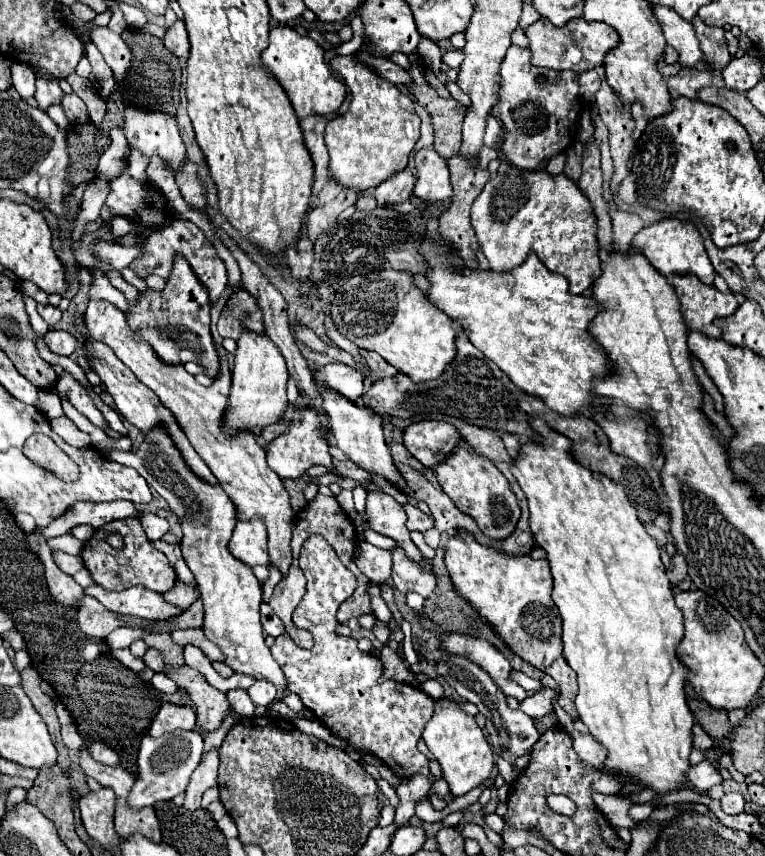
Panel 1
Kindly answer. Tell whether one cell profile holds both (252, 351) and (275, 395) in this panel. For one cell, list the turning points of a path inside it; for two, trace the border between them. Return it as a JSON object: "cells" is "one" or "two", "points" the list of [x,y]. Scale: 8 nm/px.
{"cells":"one","points":[[272,396]]}

